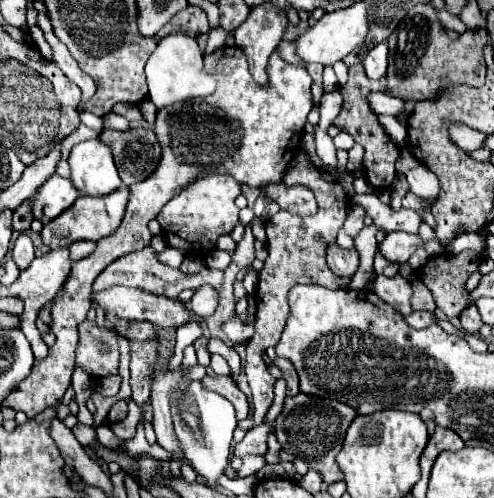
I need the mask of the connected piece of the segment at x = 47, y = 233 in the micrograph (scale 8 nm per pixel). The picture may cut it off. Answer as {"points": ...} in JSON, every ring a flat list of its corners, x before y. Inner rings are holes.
{"points":[[121,188,109,196,103,198,87,198,81,196,77,198,75,204,71,204,67,208,67,212,59,214,57,218,53,218,51,222,47,222,41,230,41,240,49,250,59,250,59,248,67,248,77,240,99,240,109,236,115,226,119,226,119,220,123,218,123,210,127,206,127,188]]}

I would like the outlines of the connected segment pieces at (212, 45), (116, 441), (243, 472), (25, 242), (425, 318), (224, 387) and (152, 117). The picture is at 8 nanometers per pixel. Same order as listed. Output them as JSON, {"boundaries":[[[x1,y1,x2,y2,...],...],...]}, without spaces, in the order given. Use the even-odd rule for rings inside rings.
{"boundaries":[[[215,28,215,30,209,30,209,40,207,40,207,48,205,48,205,56,209,56,211,52,215,52,217,48,221,48,225,44,225,38,227,38,227,30,223,28]],[[104,425,98,426,95,431,97,439,103,446,115,450,121,445,122,440,118,438,109,427]],[[243,456,243,466,237,472,237,478,247,478,257,474,261,468,265,466,265,458,263,456]],[[21,234,13,248,13,262,19,266,19,270,25,270,33,258,35,258,35,254,33,254,31,238,27,234]],[[411,312,409,316,405,316,405,322,411,328,425,328,425,326,429,326,433,322,433,318,427,312]],[[205,376,203,378,203,386,207,388,215,388,217,394,225,396,237,410,237,420,247,418,247,398,243,396,243,392,233,384,233,380,221,378,221,376]],[[144,101,139,105,141,113,143,114,144,120,150,125,153,126,156,120,157,109,151,101]]]}

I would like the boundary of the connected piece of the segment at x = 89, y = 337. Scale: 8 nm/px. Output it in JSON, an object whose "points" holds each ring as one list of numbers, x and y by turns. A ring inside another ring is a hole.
{"points":[[85,320,79,324,79,348,77,348,77,366,83,368,93,380,103,380,111,374,119,374,119,336,115,328,99,326,97,322],[95,338,101,338,109,344,107,352,101,352]]}

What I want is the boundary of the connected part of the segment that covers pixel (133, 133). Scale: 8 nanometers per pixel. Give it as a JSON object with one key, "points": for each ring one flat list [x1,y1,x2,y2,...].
{"points":[[133,128,125,132,103,130,99,138,111,148,115,166,125,186,145,180,159,164,161,146,155,132,149,128]]}

